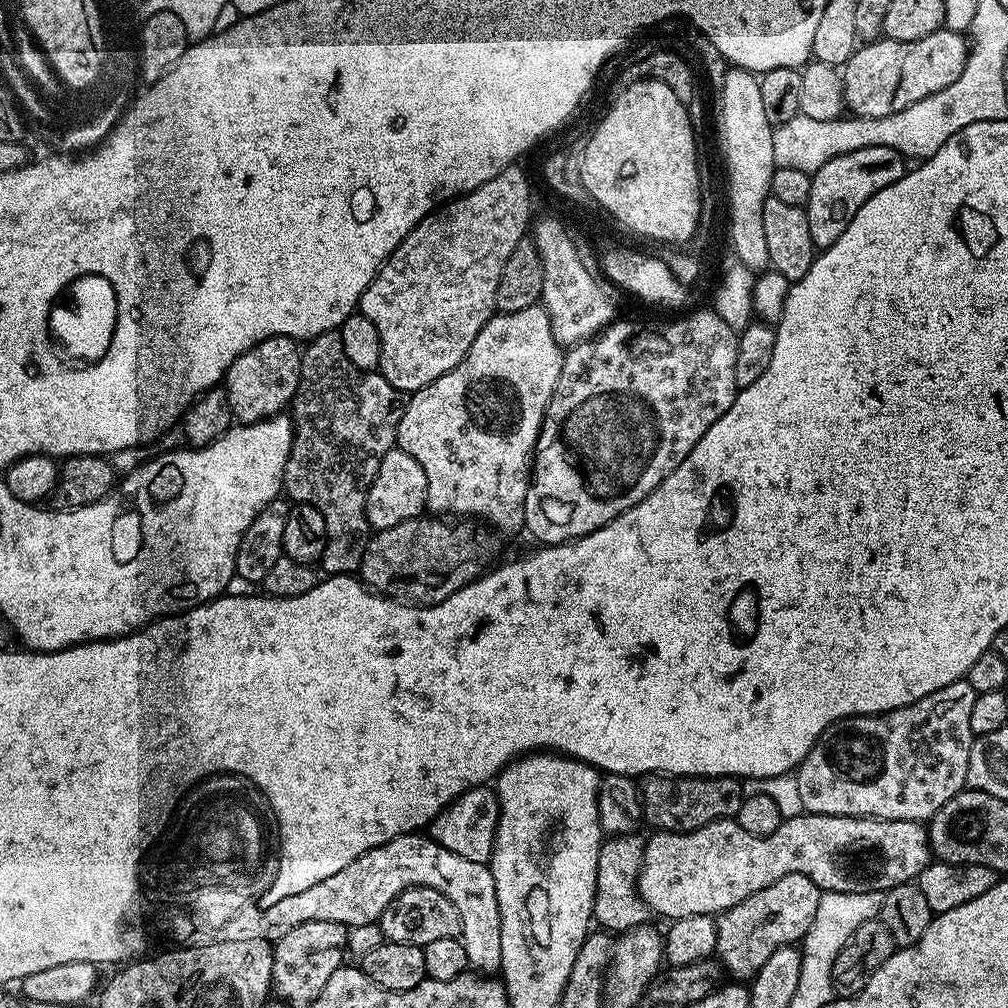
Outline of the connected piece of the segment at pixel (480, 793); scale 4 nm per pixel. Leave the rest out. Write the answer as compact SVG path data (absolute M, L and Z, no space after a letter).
M483 783L465 785L455 792L439 808L420 822L418 835L430 842L438 842L446 846L454 854L462 854L466 858L484 860L491 850L492 840L496 836L496 793L491 787L483 788Z

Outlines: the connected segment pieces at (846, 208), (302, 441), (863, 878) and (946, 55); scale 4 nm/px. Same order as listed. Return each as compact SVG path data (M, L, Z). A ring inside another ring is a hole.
M879 144L878 146L866 146L862 150L854 150L850 154L830 162L828 166L822 169L820 175L816 177L816 192L813 194L810 205L812 233L814 234L817 253L823 254L830 251L834 246L838 246L838 242L846 231L846 225L860 211L862 205L871 196L878 194L878 190L890 186L905 172L904 159L905 157L898 154L898 150L894 150L885 144Z
M328 332L316 340L307 341L304 348L304 381L300 393L292 399L292 436L288 440L288 459L284 469L282 492L289 501L318 506L328 527L328 545L323 567L336 574L355 573L362 558L366 527L364 516L364 487L386 449L396 442L396 427L402 411L398 390L379 371L360 368L342 350L336 332Z
M807 806L785 813L778 826L765 832L746 826L739 813L715 817L693 828L651 826L640 838L640 863L634 873L634 890L645 909L673 914L714 914L754 890L770 886L774 878L782 878L787 872L801 872L814 878L824 892L872 894L875 888L887 890L903 880L923 877L941 855L938 833L939 825L931 812L881 814L859 808L831 810Z
M948 27L938 34L930 34L930 38L889 39L883 46L865 51L868 53L858 57L852 68L850 64L851 91L856 91L856 100L864 107L861 109L869 113L897 108L962 78L971 60L973 45L969 29L954 30Z

